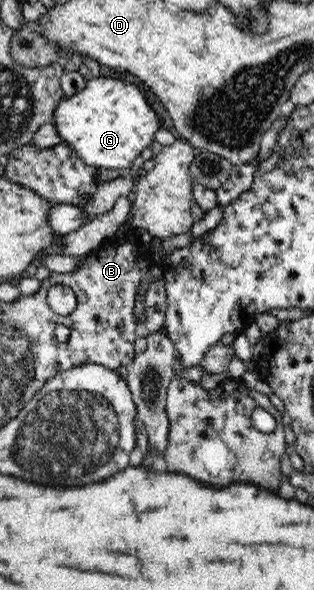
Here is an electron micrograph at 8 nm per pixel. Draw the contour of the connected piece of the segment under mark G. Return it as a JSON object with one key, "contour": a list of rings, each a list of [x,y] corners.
{"contour":[[[99,76],[86,81],[85,87],[71,97],[63,97],[61,103],[57,103],[53,124],[59,132],[63,143],[67,143],[85,164],[107,169],[125,169],[132,165],[133,160],[139,157],[145,149],[154,142],[155,133],[162,128],[157,113],[147,103],[147,98],[139,87],[127,81],[119,81],[111,77]]]}

